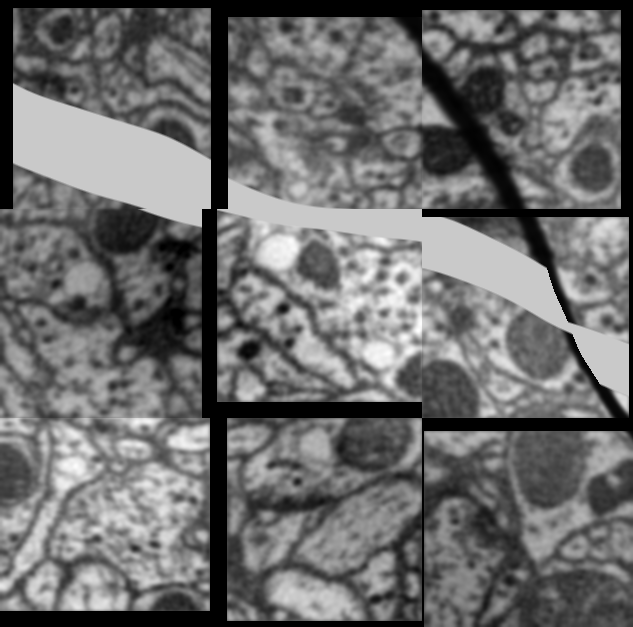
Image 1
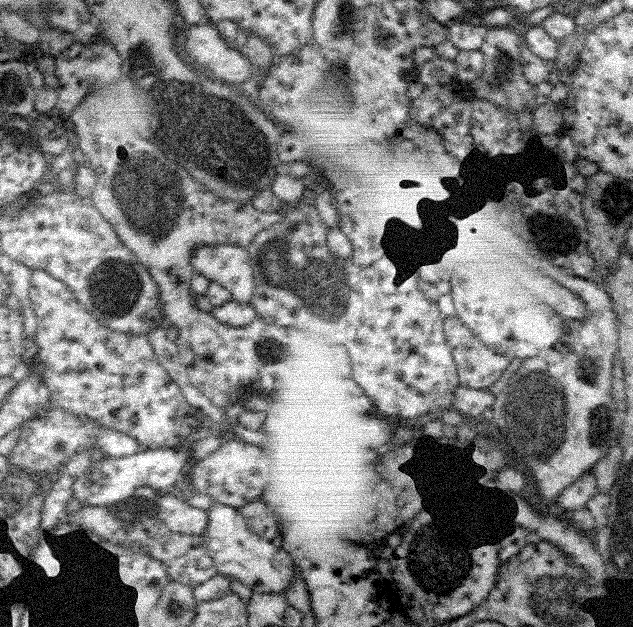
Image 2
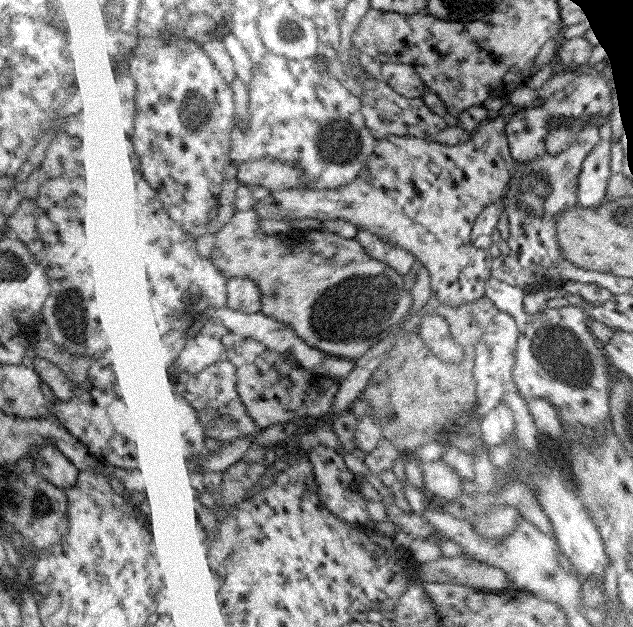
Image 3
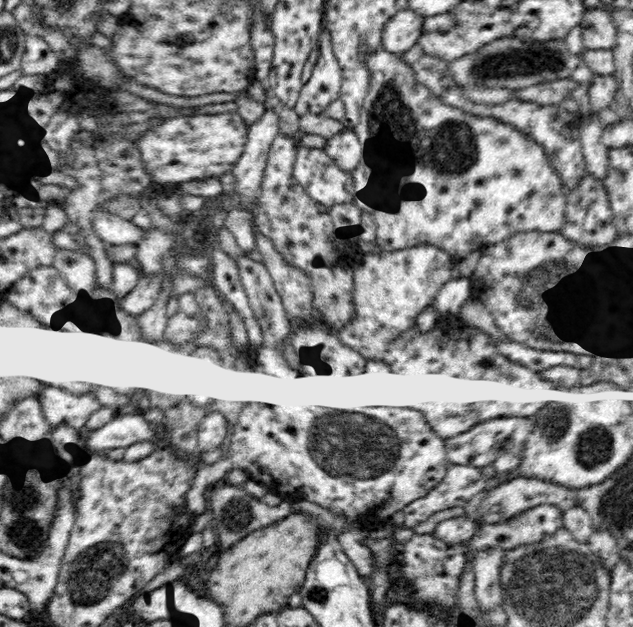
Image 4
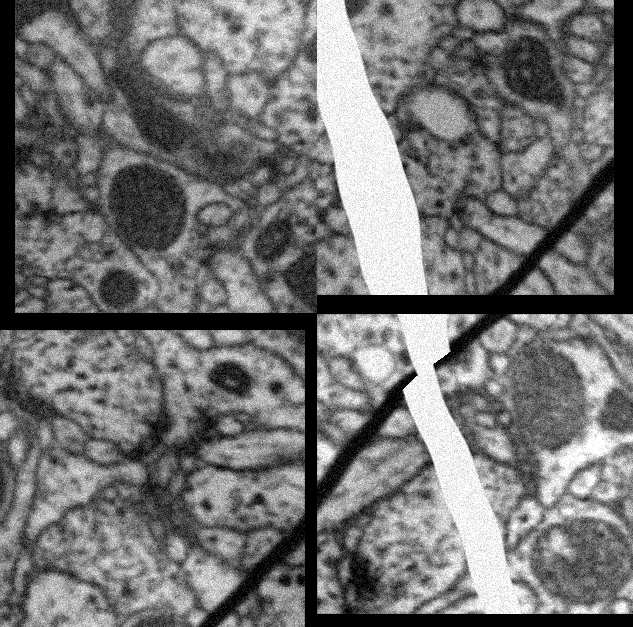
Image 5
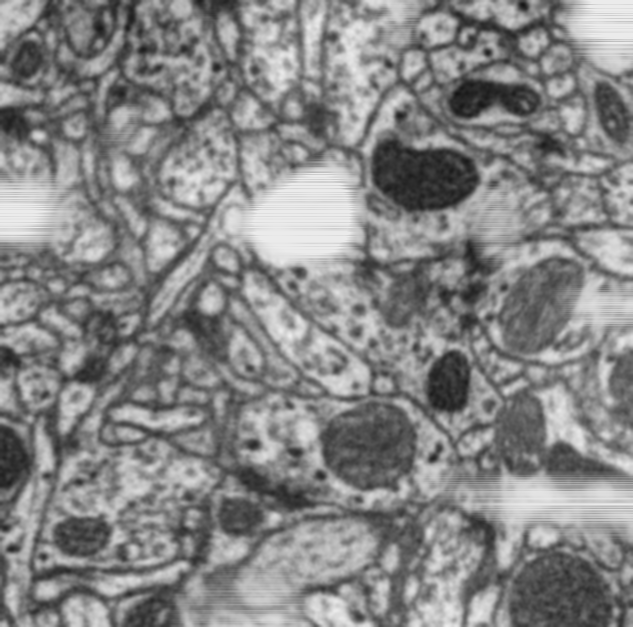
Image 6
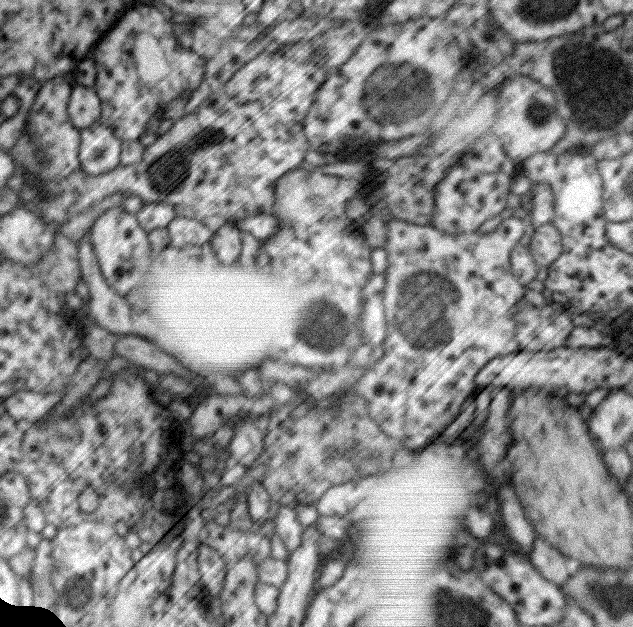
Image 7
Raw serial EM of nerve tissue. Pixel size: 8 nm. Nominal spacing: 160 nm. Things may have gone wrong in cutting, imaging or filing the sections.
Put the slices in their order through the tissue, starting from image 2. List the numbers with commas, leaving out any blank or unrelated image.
2, 5, 1, 6, 4, 7, 3

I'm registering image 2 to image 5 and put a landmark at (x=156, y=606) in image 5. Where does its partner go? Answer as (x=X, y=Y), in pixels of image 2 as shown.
(x=180, y=581)

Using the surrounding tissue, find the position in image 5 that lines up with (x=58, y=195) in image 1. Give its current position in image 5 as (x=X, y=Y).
(x=57, y=181)

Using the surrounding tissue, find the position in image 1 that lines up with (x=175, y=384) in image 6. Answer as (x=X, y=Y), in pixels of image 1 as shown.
(x=158, y=417)

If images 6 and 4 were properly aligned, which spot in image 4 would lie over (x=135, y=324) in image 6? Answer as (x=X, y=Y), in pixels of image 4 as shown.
(x=144, y=288)

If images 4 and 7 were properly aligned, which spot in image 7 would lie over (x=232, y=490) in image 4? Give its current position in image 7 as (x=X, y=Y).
(x=453, y=454)

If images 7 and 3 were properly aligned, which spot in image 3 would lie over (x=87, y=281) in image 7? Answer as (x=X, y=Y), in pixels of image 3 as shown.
(x=121, y=475)

